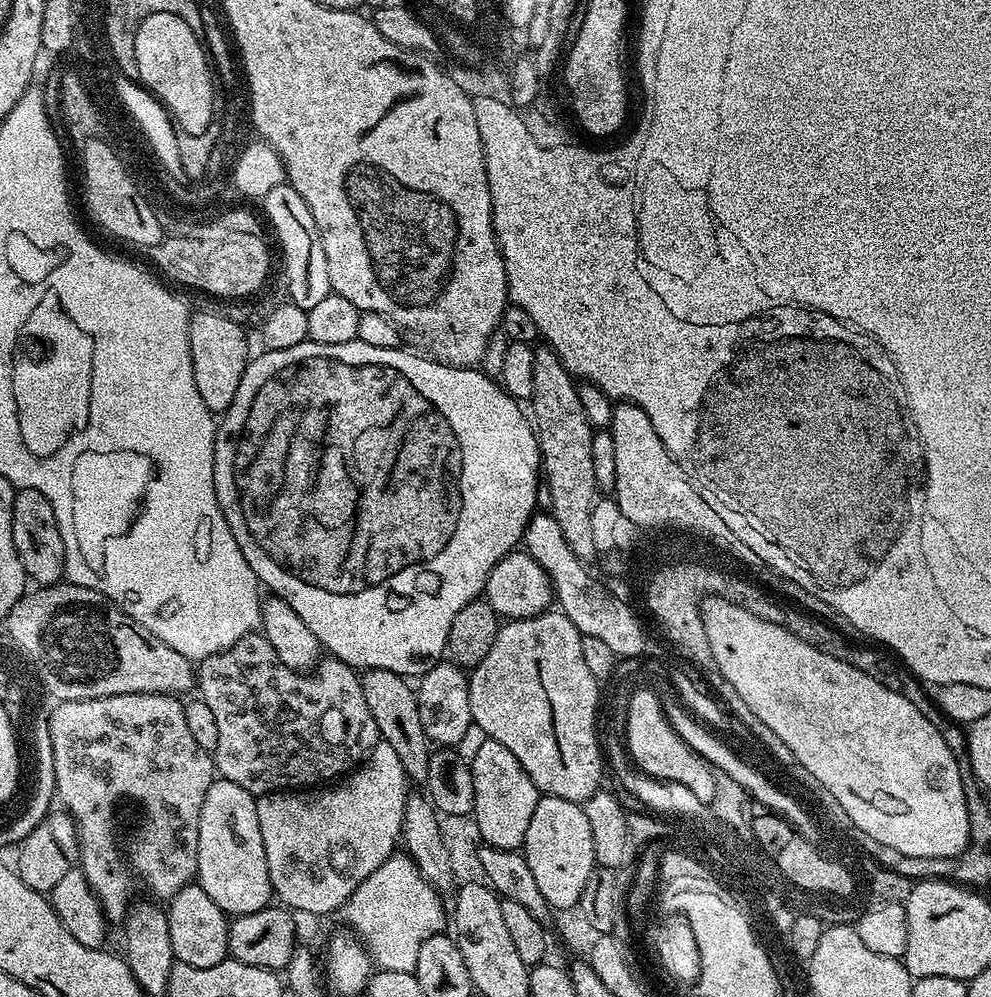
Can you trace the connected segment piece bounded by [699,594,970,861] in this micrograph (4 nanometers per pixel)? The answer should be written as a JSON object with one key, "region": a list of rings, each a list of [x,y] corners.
{"region":[[[715,594],[709,596],[709,600],[705,604],[703,601],[699,605],[699,612],[702,624],[714,624],[714,628],[718,626],[718,640],[708,640],[710,650],[713,651],[713,654],[722,652],[722,656],[730,656],[730,658],[726,658],[726,662],[718,662],[714,666],[730,666],[730,668],[734,666],[736,668],[736,672],[730,672],[730,674],[724,676],[734,676],[736,682],[734,682],[733,690],[738,694],[738,698],[746,702],[753,714],[760,719],[760,722],[770,726],[774,735],[782,742],[786,742],[786,746],[790,748],[790,753],[797,762],[804,766],[806,770],[810,770],[810,773],[822,782],[822,786],[826,786],[827,790],[838,800],[842,810],[849,816],[849,825],[853,829],[856,827],[858,831],[865,832],[869,841],[881,844],[890,850],[898,850],[899,853],[910,858],[940,861],[959,857],[970,843],[968,838],[970,834],[968,792],[966,787],[964,788],[963,778],[960,777],[961,761],[950,750],[946,738],[942,738],[942,734],[938,730],[934,730],[934,722],[928,721],[926,716],[922,714],[920,706],[910,702],[904,692],[890,690],[876,677],[850,666],[850,662],[842,662],[838,658],[810,646],[810,643],[802,641],[801,638],[790,633],[782,625],[763,621],[762,618],[755,617],[748,610],[741,608],[732,601],[724,600],[721,596]]]}

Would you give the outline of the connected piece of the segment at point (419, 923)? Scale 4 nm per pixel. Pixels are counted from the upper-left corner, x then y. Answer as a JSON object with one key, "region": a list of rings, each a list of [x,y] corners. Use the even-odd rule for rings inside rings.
{"region":[[[393,854],[350,894],[342,917],[357,932],[359,943],[364,945],[377,969],[415,973],[422,942],[446,928],[446,904],[444,908],[440,896],[441,893],[422,878],[418,866],[407,854]]]}

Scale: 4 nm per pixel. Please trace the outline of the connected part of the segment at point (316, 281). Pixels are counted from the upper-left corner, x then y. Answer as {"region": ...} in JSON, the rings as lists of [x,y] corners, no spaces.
{"region":[[[285,182],[274,186],[270,194],[262,198],[264,212],[270,223],[276,227],[276,236],[280,239],[280,248],[284,251],[284,276],[288,279],[287,299],[300,308],[309,309],[318,306],[322,298],[332,292],[330,274],[326,270],[326,250],[322,250],[322,238],[310,214],[310,206],[302,202],[302,194]]]}

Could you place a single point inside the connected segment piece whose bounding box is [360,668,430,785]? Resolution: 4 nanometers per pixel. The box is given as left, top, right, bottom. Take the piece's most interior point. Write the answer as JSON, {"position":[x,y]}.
{"position":[394,705]}

